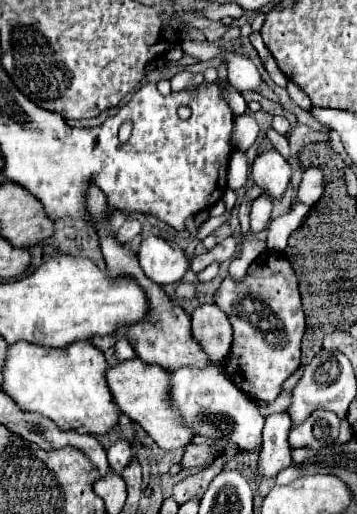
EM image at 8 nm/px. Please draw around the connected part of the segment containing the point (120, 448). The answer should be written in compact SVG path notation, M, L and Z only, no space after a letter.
M119 439L113 447L107 449L107 455L109 455L109 465L111 465L111 471L121 475L123 469L131 463L133 459L133 449L131 449L131 443L125 441L125 439Z

